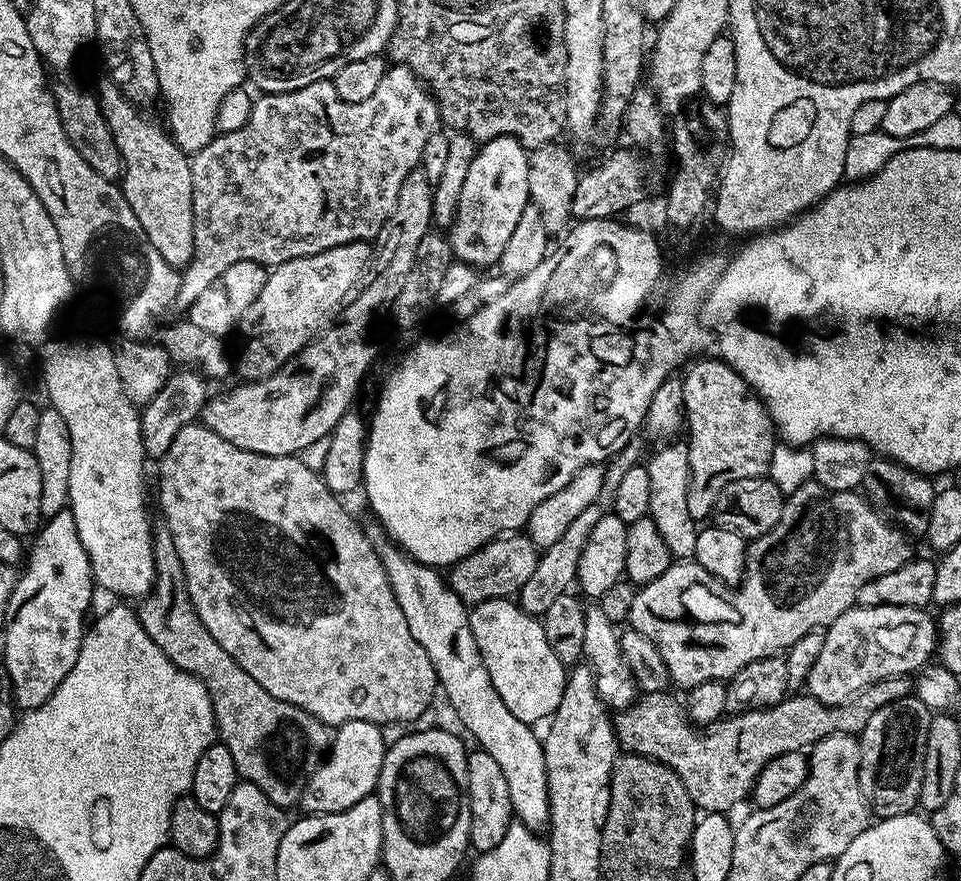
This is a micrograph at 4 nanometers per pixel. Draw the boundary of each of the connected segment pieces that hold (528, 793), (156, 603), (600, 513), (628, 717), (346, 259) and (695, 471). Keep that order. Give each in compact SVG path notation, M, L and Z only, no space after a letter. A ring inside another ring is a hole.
M391 547L382 552L384 573L388 575L398 606L402 606L402 614L406 614L410 634L418 646L426 650L434 666L443 699L454 706L458 718L462 718L465 733L472 735L482 751L498 762L498 770L502 770L502 778L506 778L515 819L530 829L543 829L548 823L548 779L541 737L535 736L529 725L514 718L514 714L506 710L506 702L498 698L492 685L493 673L486 670L474 642L468 621L469 609L446 586L445 577L437 569L416 563L399 547Z
M163 522L153 527L152 553L156 563L156 576L151 592L139 601L140 625L158 646L158 650L162 650L162 654L166 654L166 658L170 658L170 662L176 668L181 668L204 684L216 715L216 734L219 743L224 744L226 750L230 750L237 777L258 786L258 790L266 794L272 805L281 810L288 810L291 804L299 805L300 796L304 793L304 784L308 781L312 769L320 765L322 757L329 751L329 725L290 702L274 699L269 692L262 690L262 686L258 686L258 682L254 682L254 678L250 678L250 674L246 674L246 670L242 670L242 666L238 666L238 662L234 662L234 658L230 658L230 654L226 654L226 650L222 650L222 646L218 646L218 642L214 642L210 630L202 626L190 602L182 562L178 558L178 550L174 550L174 538L168 525Z
M636 442L627 444L621 452L616 453L612 457L610 463L604 469L601 494L597 498L596 503L583 510L582 514L578 515L574 522L571 522L558 541L539 553L534 566L534 574L530 574L530 579L527 580L526 586L522 586L522 590L518 593L518 603L523 612L527 612L528 615L537 618L543 617L544 612L550 610L550 605L557 598L562 598L566 595L569 589L571 589L568 588L571 584L573 587L577 583L576 571L578 570L578 562L582 556L582 550L590 538L590 530L594 530L594 526L598 526L598 522L606 514L606 510L611 509L614 502L614 490L618 490L618 482L622 482L626 470L630 470L635 464L641 463L642 456L640 457L638 444Z
M908 676L886 678L882 682L874 682L869 688L863 688L847 704L835 706L818 702L807 694L792 694L781 700L779 704L770 704L767 708L745 710L703 726L693 724L688 719L681 701L679 704L674 697L668 696L667 691L649 692L633 700L627 708L621 708L615 713L614 731L619 747L625 753L645 756L674 770L682 786L686 786L686 794L690 794L690 798L696 803L701 813L723 812L728 814L731 813L730 810L735 804L740 804L743 800L747 801L751 797L752 787L756 784L758 774L771 760L782 754L804 752L827 736L860 733L875 712L882 710L882 706L905 699L913 688L913 681Z
M356 241L275 265L257 300L257 307L269 318L267 325L272 328L300 326L305 323L304 316L322 320L340 313L342 306L353 305L376 280L376 269L371 263L374 256L372 247L367 241ZM284 288L289 288L286 294L290 297L285 302Z
M719 358L700 359L704 360L698 361L688 373L683 374L682 381L684 415L688 419L686 443L690 458L686 502L693 520L704 522L707 516L709 519L713 515L716 499L726 486L746 478L758 480L768 476L772 450L778 440L764 401L752 391L748 381ZM696 420L716 421L713 424L699 424ZM720 420L728 420L728 428Z

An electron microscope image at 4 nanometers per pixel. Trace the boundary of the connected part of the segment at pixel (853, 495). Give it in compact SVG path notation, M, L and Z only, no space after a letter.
M806 483L785 499L778 526L748 544L744 579L735 590L715 580L701 564L673 562L654 582L635 589L636 597L628 608L631 631L654 642L658 654L662 654L669 681L681 690L711 680L727 682L750 662L783 653L798 638L827 629L857 603L858 590L866 582L882 578L882 574L890 574L890 570L898 570L913 559L909 537L879 514L856 492L828 492L821 484Z

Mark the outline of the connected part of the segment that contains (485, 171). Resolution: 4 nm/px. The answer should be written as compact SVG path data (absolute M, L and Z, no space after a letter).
M499 136L479 145L466 183L462 186L462 198L458 198L456 221L447 233L455 259L463 260L477 270L483 270L487 264L499 265L506 242L530 202L528 157L529 153L515 136Z

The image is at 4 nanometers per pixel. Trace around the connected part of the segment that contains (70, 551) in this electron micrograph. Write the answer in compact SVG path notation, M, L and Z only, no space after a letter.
M65 510L54 514L35 533L31 541L32 549L27 549L24 573L15 577L10 602L6 606L6 614L2 617L4 624L4 664L3 671L8 673L12 683L12 698L17 709L31 710L42 706L58 690L60 683L74 670L74 662L78 662L78 650L84 641L86 623L84 615L92 604L94 581L92 567L86 550L82 550L82 542L78 538L78 526L74 526L71 511Z

